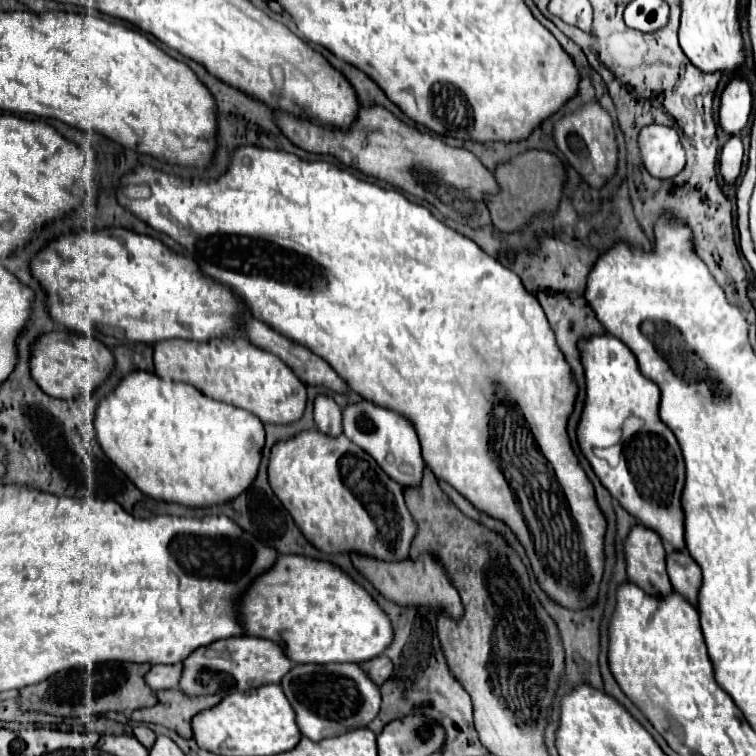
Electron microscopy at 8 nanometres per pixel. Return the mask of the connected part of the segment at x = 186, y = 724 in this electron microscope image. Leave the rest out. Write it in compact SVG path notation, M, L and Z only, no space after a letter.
M160 690L158 700L160 702L152 708L134 710L130 718L138 722L162 724L166 728L176 730L182 738L192 738L192 718L198 712L216 706L222 700L222 696L186 696L182 690Z

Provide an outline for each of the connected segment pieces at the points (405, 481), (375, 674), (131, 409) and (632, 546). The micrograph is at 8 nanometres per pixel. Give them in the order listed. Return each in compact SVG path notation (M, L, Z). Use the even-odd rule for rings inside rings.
M366 398L352 400L342 408L342 432L348 440L352 440L362 450L366 450L392 480L396 480L402 486L420 484L422 468L424 468L420 442L414 424L404 414L374 404Z
M378 656L378 660L370 660L370 664L360 664L362 670L378 684L382 686L390 676L392 676L392 662L386 656Z
M148 370L128 372L98 404L94 414L96 438L104 454L148 496L186 506L226 502L250 486L260 464L264 424L252 412L214 400L188 382L162 378Z
M636 522L624 540L626 572L634 584L646 592L672 592L666 574L666 550L662 538L650 528Z

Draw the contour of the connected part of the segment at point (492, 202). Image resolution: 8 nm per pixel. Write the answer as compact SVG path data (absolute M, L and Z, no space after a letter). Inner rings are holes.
M528 150L506 162L500 162L494 170L494 176L500 186L500 192L488 194L484 202L488 206L494 228L502 232L514 232L514 230L520 230L524 222L528 222L536 212L556 210L560 196L562 196L562 184L566 180L566 170L552 152Z

